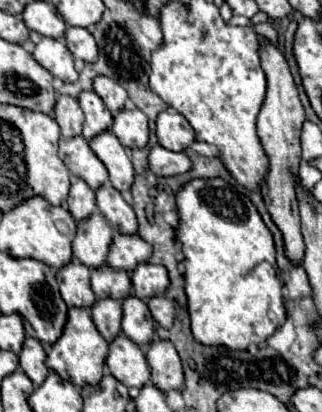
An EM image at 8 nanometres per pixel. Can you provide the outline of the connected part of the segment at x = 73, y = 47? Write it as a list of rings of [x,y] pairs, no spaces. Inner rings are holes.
[[[67,28],[65,44],[71,50],[71,54],[83,62],[97,62],[99,58],[95,38],[85,28]]]

